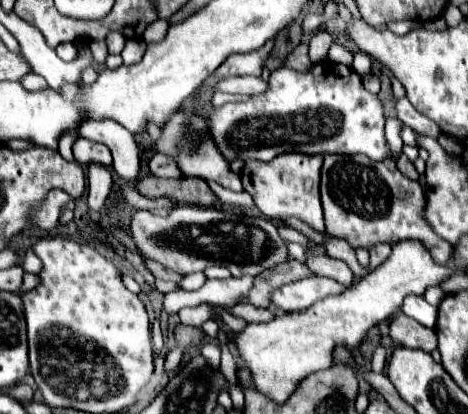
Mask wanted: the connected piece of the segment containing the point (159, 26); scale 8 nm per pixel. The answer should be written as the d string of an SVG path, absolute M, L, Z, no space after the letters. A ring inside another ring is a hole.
M154 20L154 22L146 28L146 32L142 34L142 40L144 40L144 42L158 42L158 40L164 38L166 28L168 28L168 22L166 22L166 20Z

